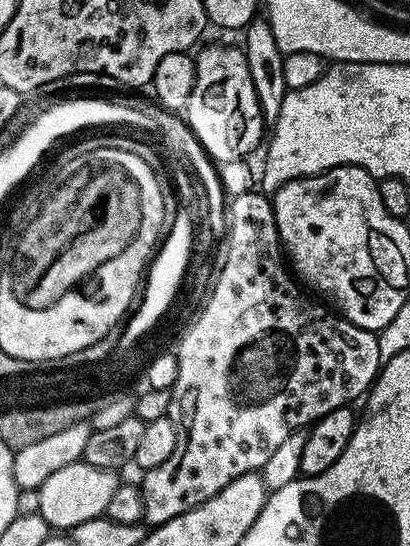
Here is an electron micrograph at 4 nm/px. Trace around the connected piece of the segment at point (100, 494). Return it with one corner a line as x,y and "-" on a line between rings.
83,462
62,466
62,470
54,470
54,474
50,474
50,478
46,478
46,482
42,482
38,490
40,516
49,529
71,530
82,522
90,522
90,518
105,515
110,506
110,498
114,498
118,483
116,476
113,469
90,466

